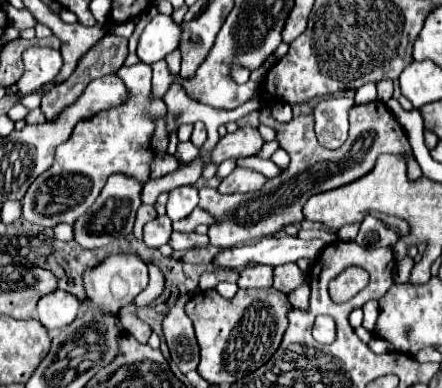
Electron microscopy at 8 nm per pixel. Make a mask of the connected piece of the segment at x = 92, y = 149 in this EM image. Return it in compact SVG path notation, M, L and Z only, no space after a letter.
M137 63L121 67L117 75L127 85L131 99L115 109L101 111L91 119L75 125L71 137L57 147L55 163L47 173L41 173L27 189L23 203L23 217L41 227L55 227L59 223L75 223L99 197L107 179L115 173L133 175L135 181L145 183L149 179L149 167L153 161L151 139L155 133L155 121L165 117L167 107L161 99L149 99L151 93L151 67Z

